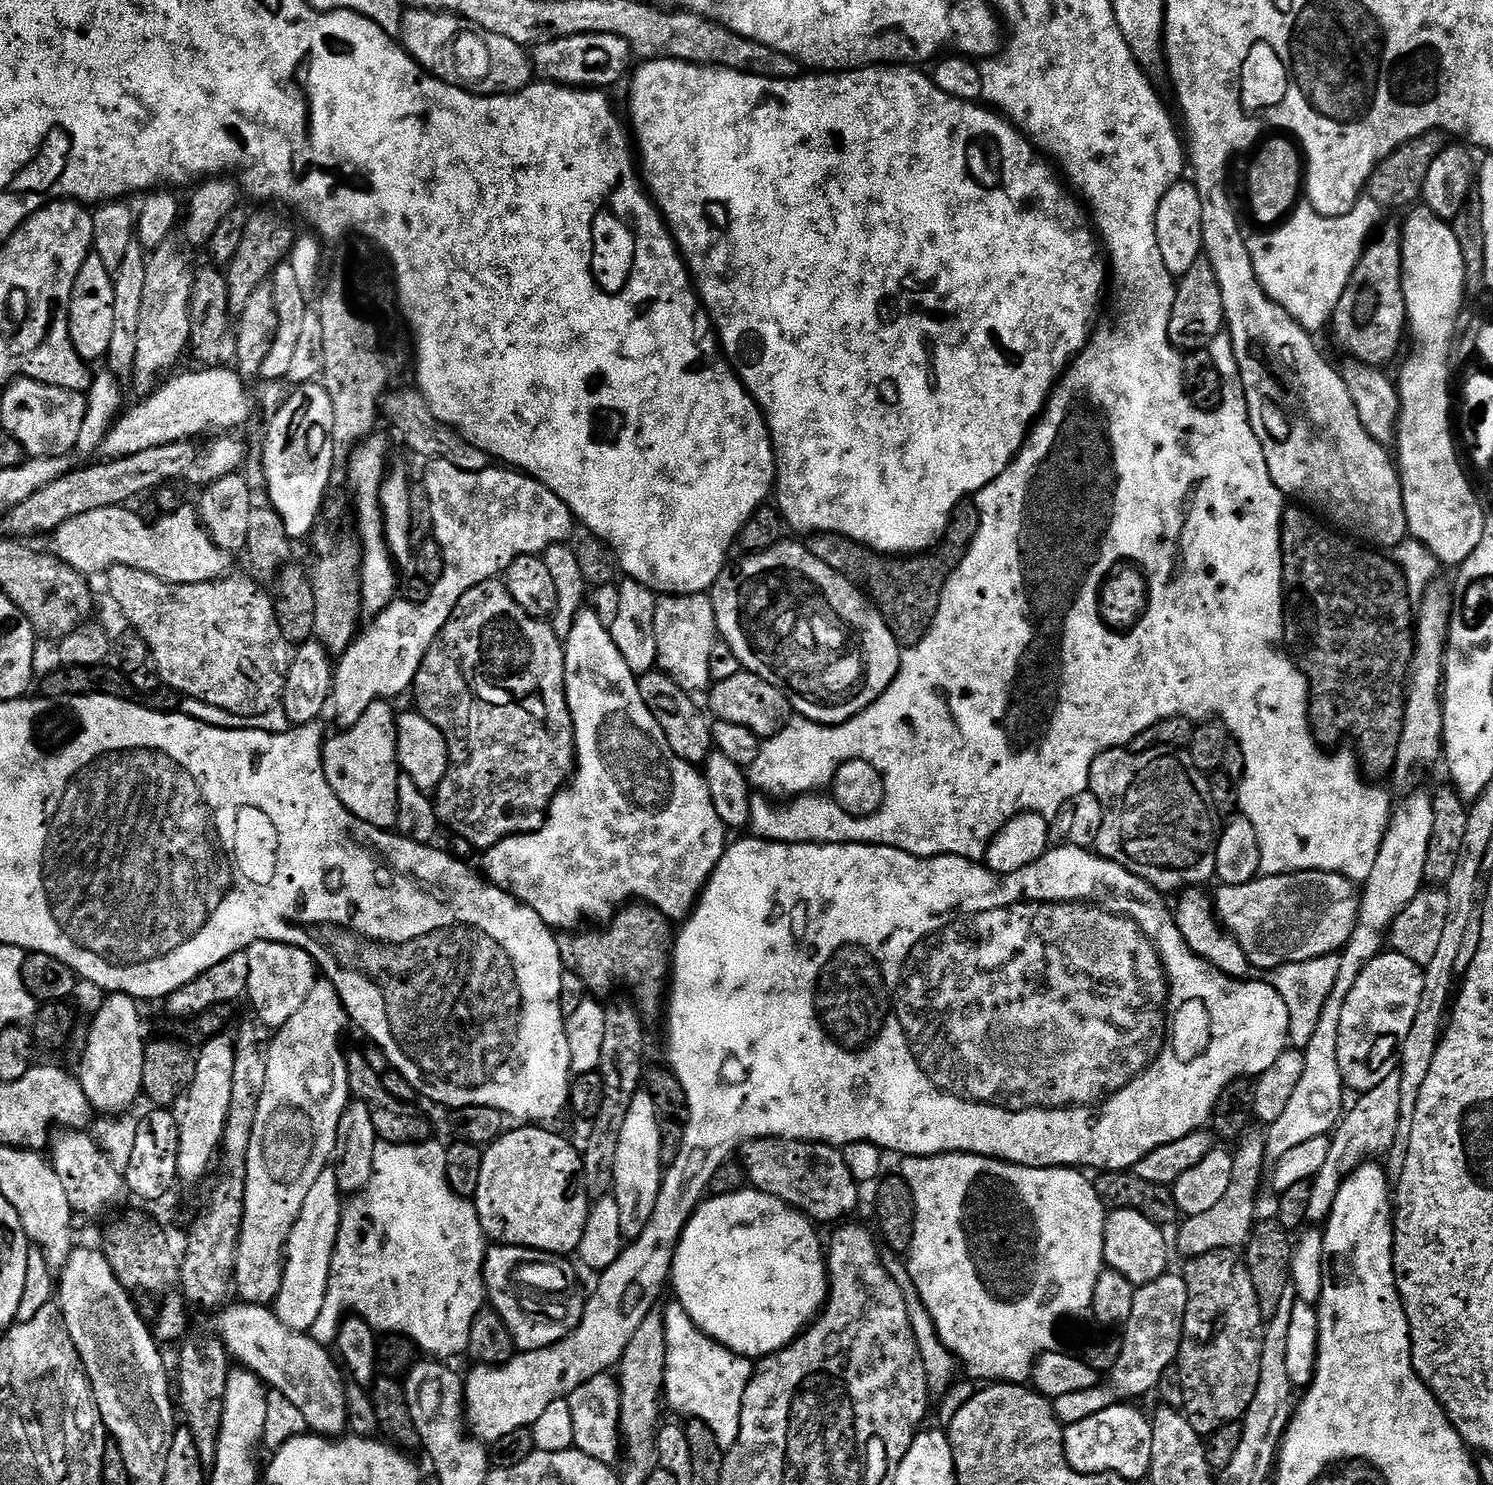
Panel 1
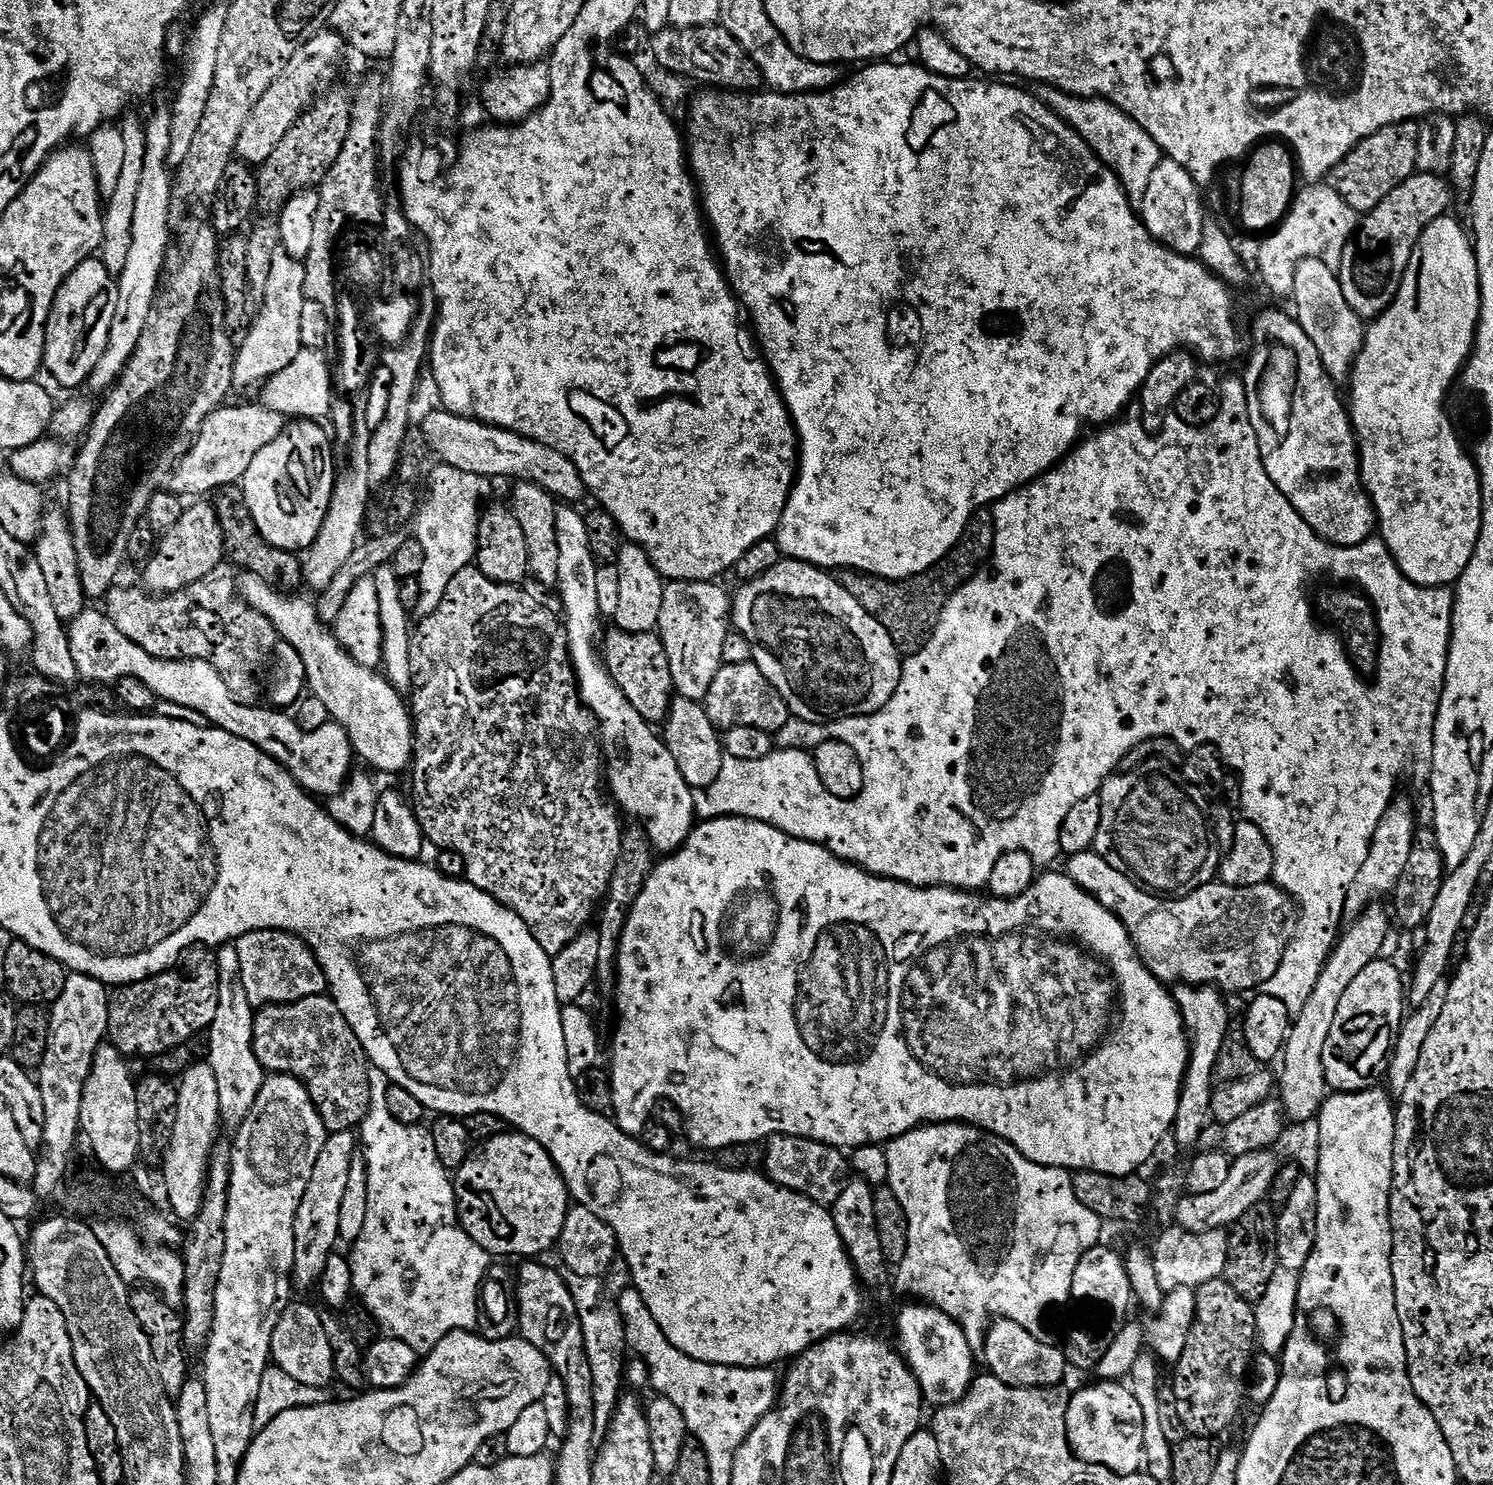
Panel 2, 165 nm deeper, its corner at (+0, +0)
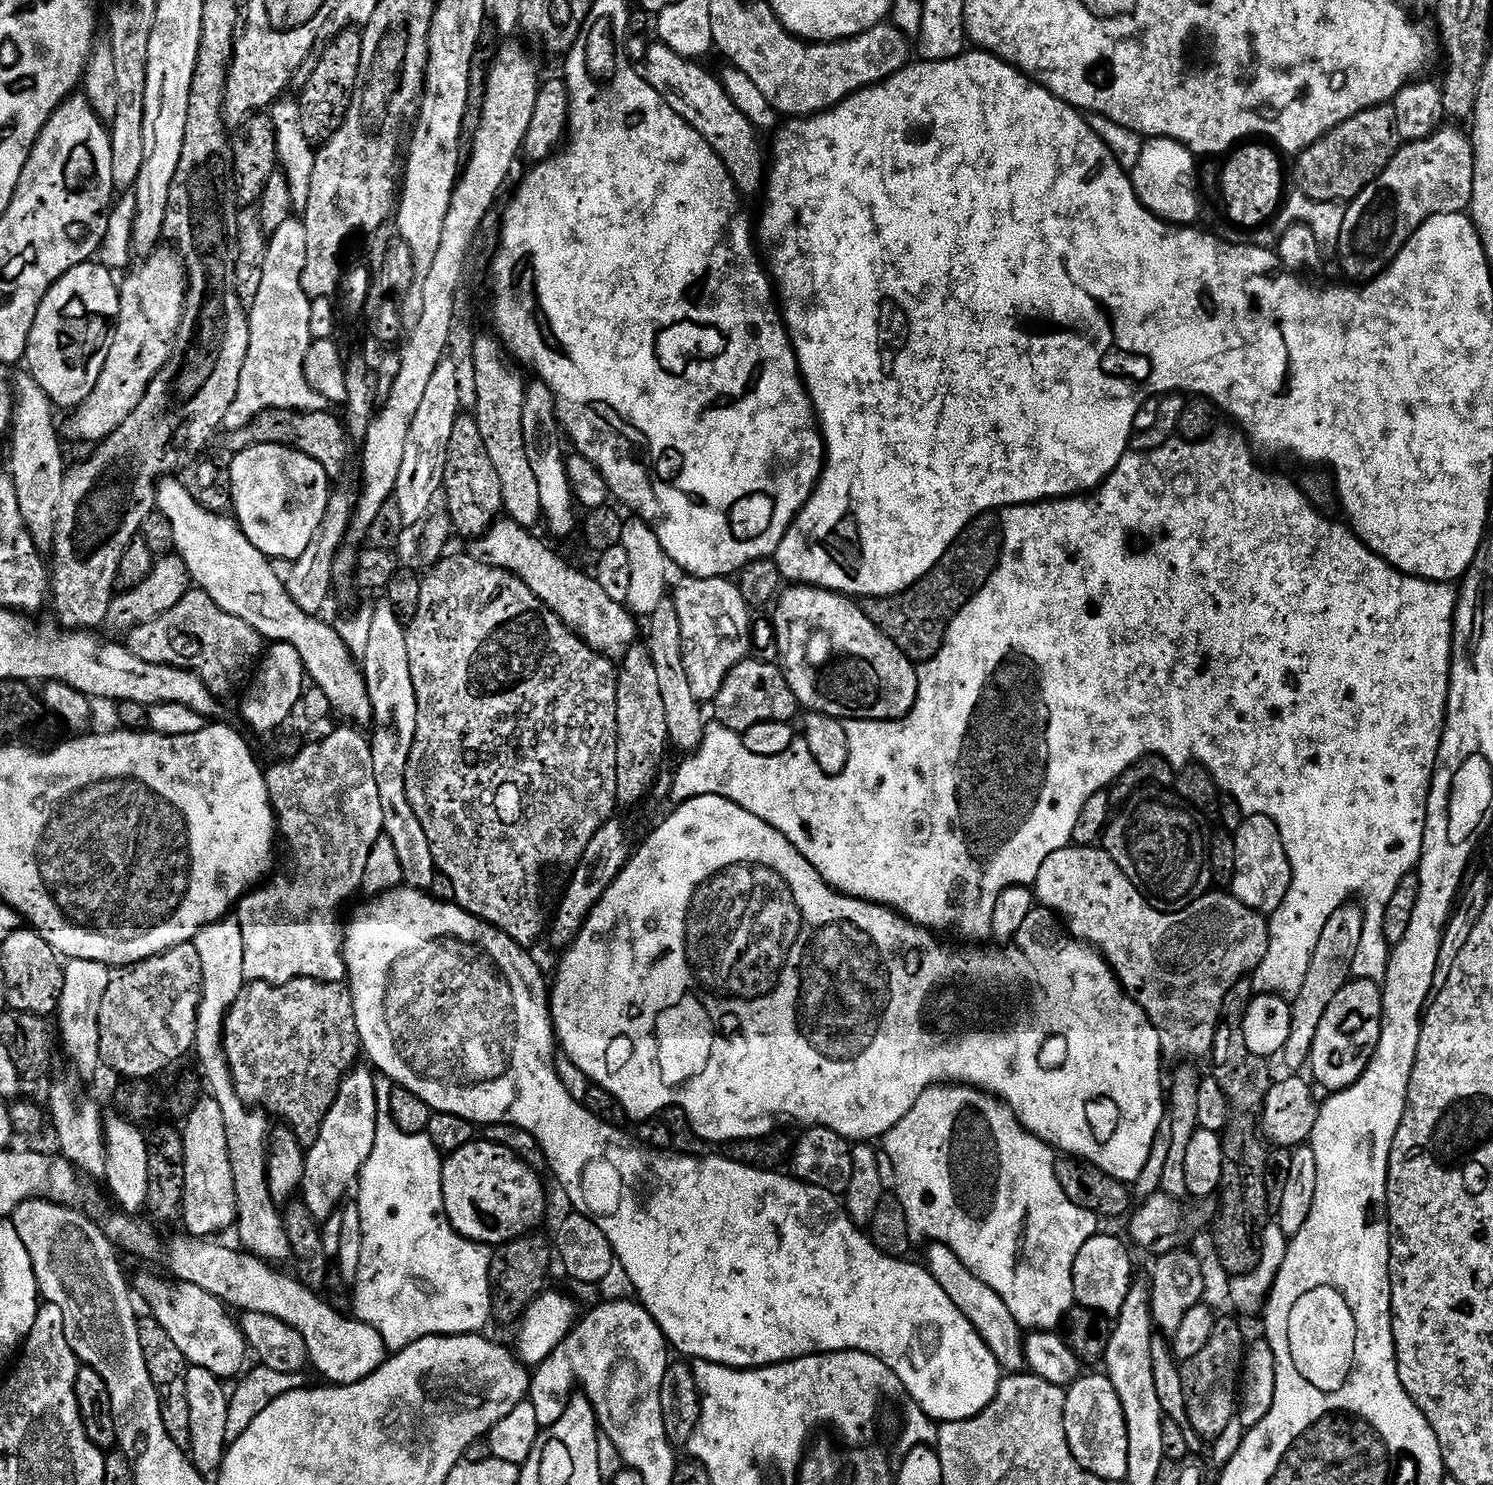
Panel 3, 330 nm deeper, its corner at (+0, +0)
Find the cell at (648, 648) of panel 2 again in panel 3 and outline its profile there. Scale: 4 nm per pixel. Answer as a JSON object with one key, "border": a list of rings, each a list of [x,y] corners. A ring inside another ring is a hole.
{"border":[[[498,519],[491,529],[469,546],[468,554],[480,564],[506,569],[515,573],[531,592],[543,602],[558,619],[585,641],[594,651],[607,656],[613,662],[624,659],[625,645],[620,645],[620,636],[632,636],[636,632],[637,617],[625,605],[608,597],[595,577],[577,572],[552,549],[548,548],[529,529],[513,519]]]}

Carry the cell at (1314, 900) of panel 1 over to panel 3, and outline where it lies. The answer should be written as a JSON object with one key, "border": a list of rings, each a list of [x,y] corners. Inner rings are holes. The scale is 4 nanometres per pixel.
{"border":[[[1069,846],[1054,850],[1054,854],[1042,862],[1042,870],[1038,870],[1034,896],[1043,907],[1060,917],[1071,935],[1091,944],[1107,960],[1124,991],[1140,1004],[1160,1032],[1160,1046],[1165,1057],[1207,1057],[1221,1024],[1223,999],[1239,980],[1251,977],[1262,958],[1266,958],[1268,920],[1238,902],[1236,896],[1224,890],[1209,890],[1190,910],[1160,912],[1144,899],[1134,882],[1122,874],[1100,846]]]}

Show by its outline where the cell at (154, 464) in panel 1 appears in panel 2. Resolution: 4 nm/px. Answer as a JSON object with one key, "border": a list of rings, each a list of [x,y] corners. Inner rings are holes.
{"border":[[[262,404],[229,406],[221,406],[203,423],[194,446],[176,465],[168,483],[172,493],[181,498],[202,498],[226,485],[239,483],[258,451],[280,437],[288,425],[287,417],[270,411]]]}

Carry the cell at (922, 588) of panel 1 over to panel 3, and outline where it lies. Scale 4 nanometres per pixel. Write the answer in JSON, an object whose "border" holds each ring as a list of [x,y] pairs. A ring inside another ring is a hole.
{"border":[[[992,514],[975,516],[964,528],[963,537],[941,555],[939,564],[927,576],[917,579],[915,584],[897,596],[865,599],[862,604],[864,613],[909,660],[915,662],[919,657],[929,656],[940,645],[940,637],[945,637],[948,616],[952,616],[952,612],[964,604],[967,596],[972,596],[975,588],[984,584],[984,576],[988,576],[992,563],[1000,559],[1003,546],[1001,521]]]}

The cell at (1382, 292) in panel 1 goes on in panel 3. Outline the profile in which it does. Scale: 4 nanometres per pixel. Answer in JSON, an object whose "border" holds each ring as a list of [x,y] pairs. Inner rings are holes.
{"border":[[[1441,126],[1430,138],[1413,144],[1405,143],[1396,151],[1386,170],[1382,170],[1382,174],[1378,174],[1378,178],[1374,178],[1374,182],[1370,182],[1370,186],[1366,186],[1366,190],[1345,207],[1342,234],[1334,252],[1340,255],[1340,268],[1352,279],[1349,281],[1367,282],[1382,275],[1411,236],[1430,218],[1438,214],[1467,213],[1471,209],[1476,156],[1472,153],[1469,133],[1459,132],[1456,128],[1459,127]]]}

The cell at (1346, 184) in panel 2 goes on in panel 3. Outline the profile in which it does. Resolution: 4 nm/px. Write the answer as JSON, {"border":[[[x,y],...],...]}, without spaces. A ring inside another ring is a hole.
{"border":[[[1391,103],[1362,110],[1295,157],[1295,191],[1317,204],[1351,202],[1370,186],[1370,182],[1374,182],[1374,178],[1378,178],[1378,174],[1382,174],[1382,170],[1386,170],[1401,146]]]}

